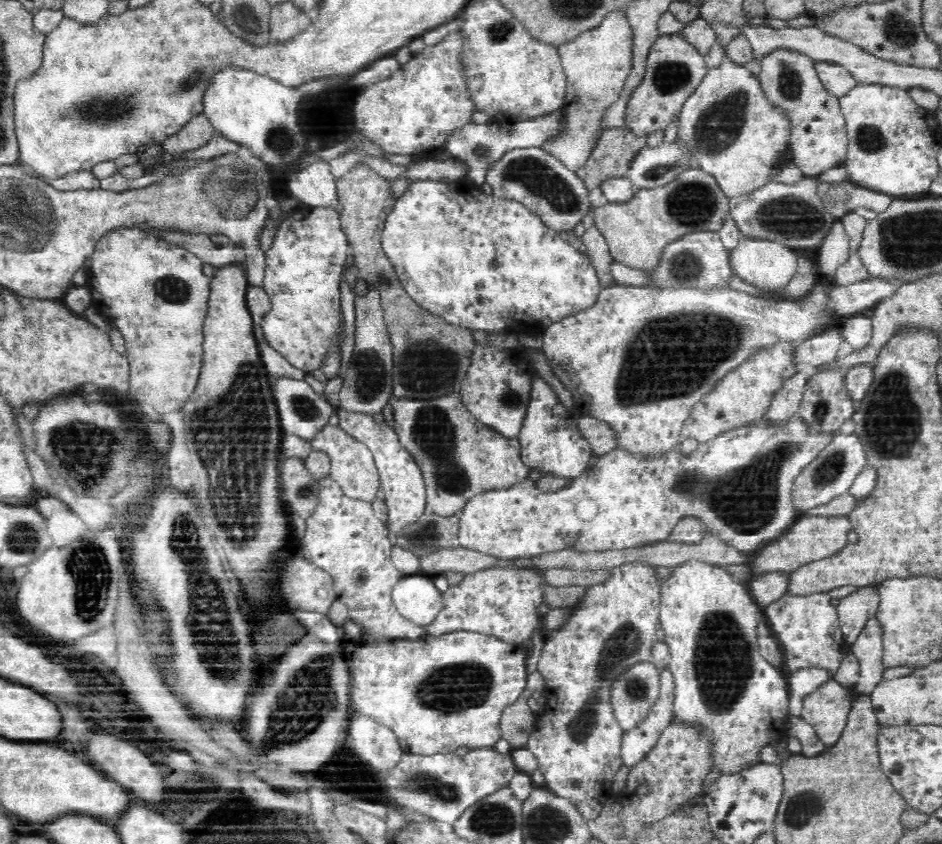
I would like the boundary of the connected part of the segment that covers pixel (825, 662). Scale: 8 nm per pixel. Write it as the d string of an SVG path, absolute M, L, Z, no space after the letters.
M828 591L809 595L786 593L764 607L763 614L780 642L788 670L793 673L803 668L818 667L836 673L843 658L841 650L846 642L840 630L835 602L832 602L832 595Z

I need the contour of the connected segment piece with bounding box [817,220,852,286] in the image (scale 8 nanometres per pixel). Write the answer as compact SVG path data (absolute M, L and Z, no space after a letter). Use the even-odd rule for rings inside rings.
M836 220L834 225L824 237L821 246L818 248L819 269L821 278L830 286L834 285L836 270L850 258L851 250L849 236L845 233L844 225Z

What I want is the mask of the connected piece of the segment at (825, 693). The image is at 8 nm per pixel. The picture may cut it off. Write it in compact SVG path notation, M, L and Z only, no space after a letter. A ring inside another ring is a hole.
M832 679L802 701L801 718L813 726L825 746L834 746L847 725L854 704L851 689Z

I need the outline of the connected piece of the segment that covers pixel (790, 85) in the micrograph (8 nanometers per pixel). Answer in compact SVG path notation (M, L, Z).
M774 50L761 60L759 80L769 104L779 108L790 119L790 146L794 164L803 176L819 176L843 165L848 148L845 118L839 98L819 80L815 60L795 50Z

